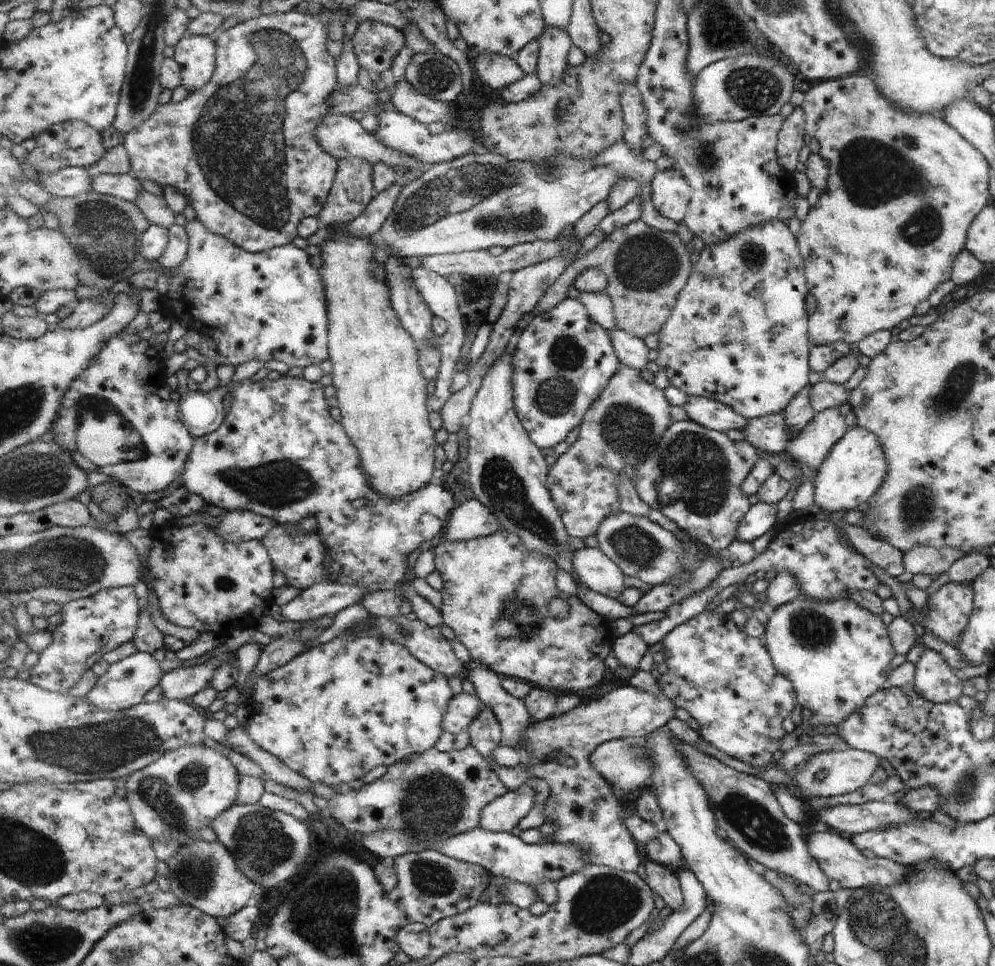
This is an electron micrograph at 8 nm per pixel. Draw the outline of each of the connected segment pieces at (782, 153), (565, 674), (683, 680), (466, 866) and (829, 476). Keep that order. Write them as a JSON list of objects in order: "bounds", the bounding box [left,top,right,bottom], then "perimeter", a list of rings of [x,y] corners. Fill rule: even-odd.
[{"bounds":[774,107,804,172],"perimeter":[[[795,107],[791,114],[783,119],[776,136],[774,148],[777,164],[787,172],[794,172],[797,166],[797,153],[804,145],[803,130],[804,114],[799,107]]]},{"bounds":[433,529,616,693],"perimeter":[[[501,529],[488,537],[468,541],[437,541],[434,544],[433,551],[436,560],[436,570],[441,573],[444,580],[444,589],[441,591],[442,599],[444,600],[441,608],[444,623],[454,631],[455,638],[459,639],[471,651],[475,661],[481,661],[484,665],[487,665],[491,670],[494,670],[504,678],[511,676],[515,678],[516,676],[521,681],[534,683],[535,686],[539,686],[542,689],[557,691],[559,693],[579,692],[579,690],[597,686],[597,684],[603,680],[603,676],[605,676],[605,672],[607,672],[605,658],[614,654],[614,642],[616,640],[613,632],[611,632],[609,620],[597,614],[597,612],[593,612],[593,610],[585,606],[578,597],[565,595],[562,590],[559,590],[557,578],[555,578],[555,576],[557,576],[558,563],[551,557],[546,557],[545,555],[528,549],[518,534],[512,533],[507,529]],[[553,598],[562,598],[568,603],[570,611],[568,617],[564,620],[551,618],[551,614],[549,614],[549,602],[551,602]]]},{"bounds":[658,610,797,767],"perimeter":[[[707,610],[675,627],[661,641],[668,673],[658,677],[659,686],[677,707],[690,714],[702,738],[751,767],[770,766],[771,756],[785,734],[781,722],[795,708],[797,694],[793,692],[791,682],[775,670],[765,639],[747,634],[743,626],[735,624],[731,613]]]},{"bounds":[395,849,493,927],"perimeter":[[[435,849],[404,854],[395,859],[395,866],[398,874],[395,897],[409,920],[422,922],[427,927],[477,906],[493,877],[481,865],[457,860]]]},{"bounds":[814,426,886,513],"perimeter":[[[853,426],[834,444],[814,477],[814,508],[823,513],[856,509],[873,496],[885,476],[886,462],[874,434]]]}]

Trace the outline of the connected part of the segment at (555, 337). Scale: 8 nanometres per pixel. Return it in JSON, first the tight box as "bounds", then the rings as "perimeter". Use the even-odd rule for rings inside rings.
{"bounds":[514,299,621,449],"perimeter":[[[565,299],[561,304],[555,306],[551,310],[534,315],[532,320],[526,324],[524,331],[519,338],[519,342],[516,346],[517,350],[514,352],[514,405],[518,412],[519,418],[522,419],[523,426],[526,427],[530,437],[534,440],[534,443],[541,449],[543,448],[555,448],[557,444],[561,444],[565,438],[578,428],[585,418],[587,412],[594,402],[598,400],[601,393],[610,384],[611,378],[617,374],[619,367],[621,366],[621,360],[615,352],[611,335],[608,330],[605,330],[600,324],[597,324],[587,312],[584,304],[579,302],[579,299]]]}

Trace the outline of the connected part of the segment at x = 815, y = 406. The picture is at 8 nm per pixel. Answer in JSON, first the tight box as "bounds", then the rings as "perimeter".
{"bounds":[808,365,866,412],"perimeter":[[[859,365],[851,378],[841,384],[821,380],[808,388],[808,401],[813,412],[819,412],[831,407],[839,407],[846,402],[849,393],[861,382],[866,375],[866,368]]]}

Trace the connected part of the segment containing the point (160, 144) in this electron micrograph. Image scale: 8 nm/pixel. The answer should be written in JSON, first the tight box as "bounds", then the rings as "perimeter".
{"bounds":[125,10,339,253],"perimeter":[[[296,10],[273,13],[246,23],[236,23],[234,27],[223,31],[216,40],[217,70],[213,78],[202,89],[191,92],[183,102],[159,106],[145,124],[126,136],[125,145],[132,160],[132,174],[135,178],[153,179],[163,188],[166,186],[180,188],[188,196],[189,204],[192,204],[195,209],[197,219],[201,219],[212,231],[231,239],[252,253],[269,252],[277,247],[291,245],[291,242],[298,236],[298,225],[307,217],[319,217],[323,212],[334,180],[337,178],[338,159],[331,156],[319,144],[317,138],[317,130],[322,120],[332,114],[328,103],[329,97],[339,86],[338,63],[327,50],[329,36],[325,30],[325,22],[320,18],[321,14],[318,15],[319,18],[316,18],[316,16],[302,14]]]}

